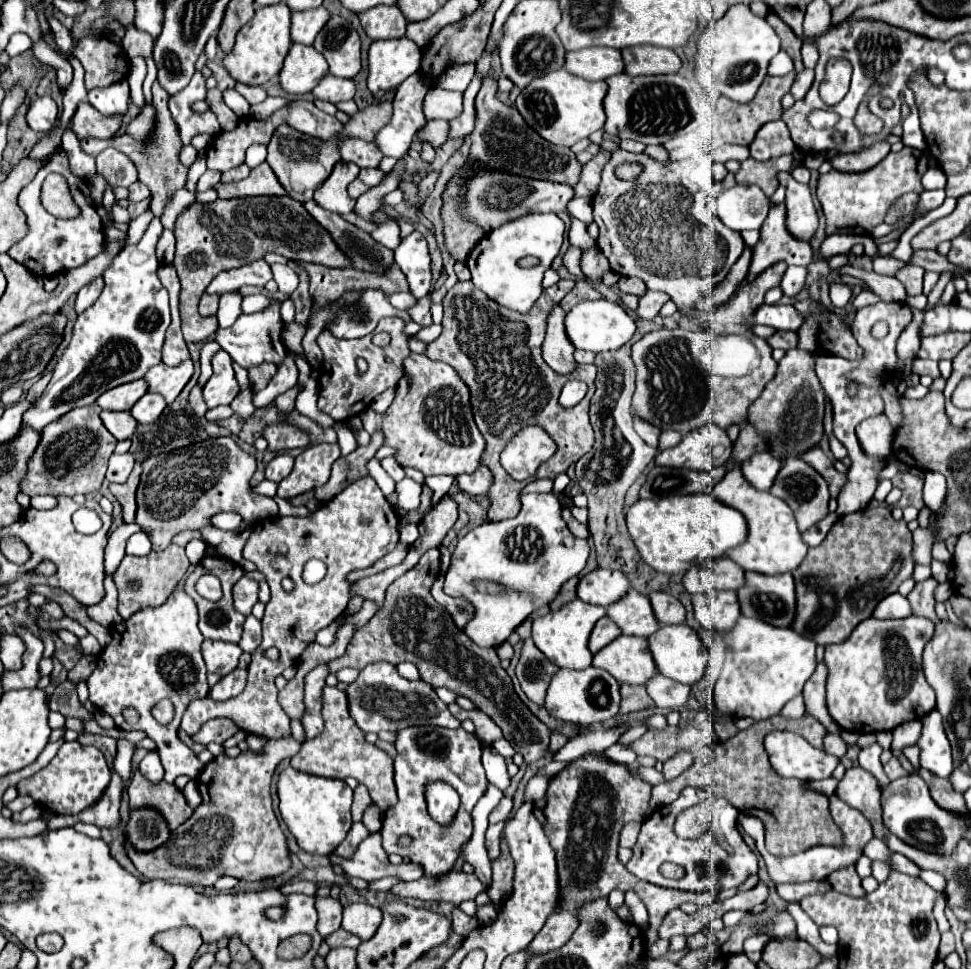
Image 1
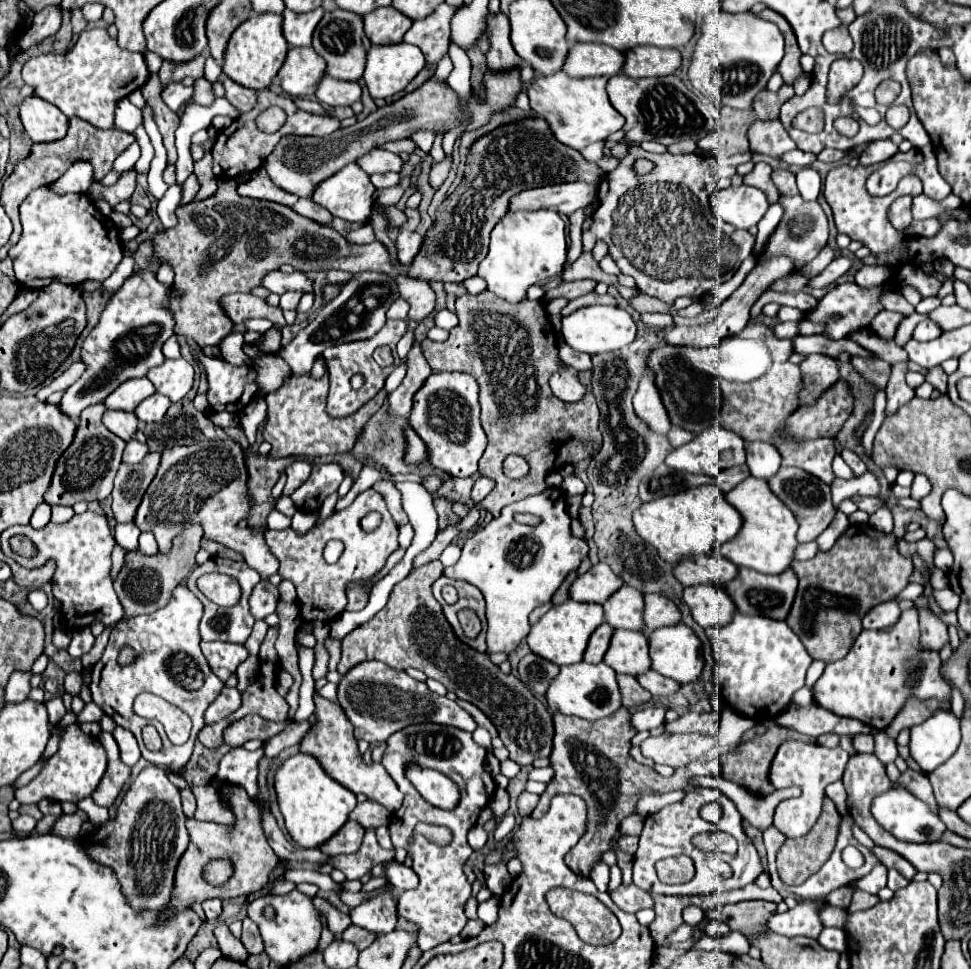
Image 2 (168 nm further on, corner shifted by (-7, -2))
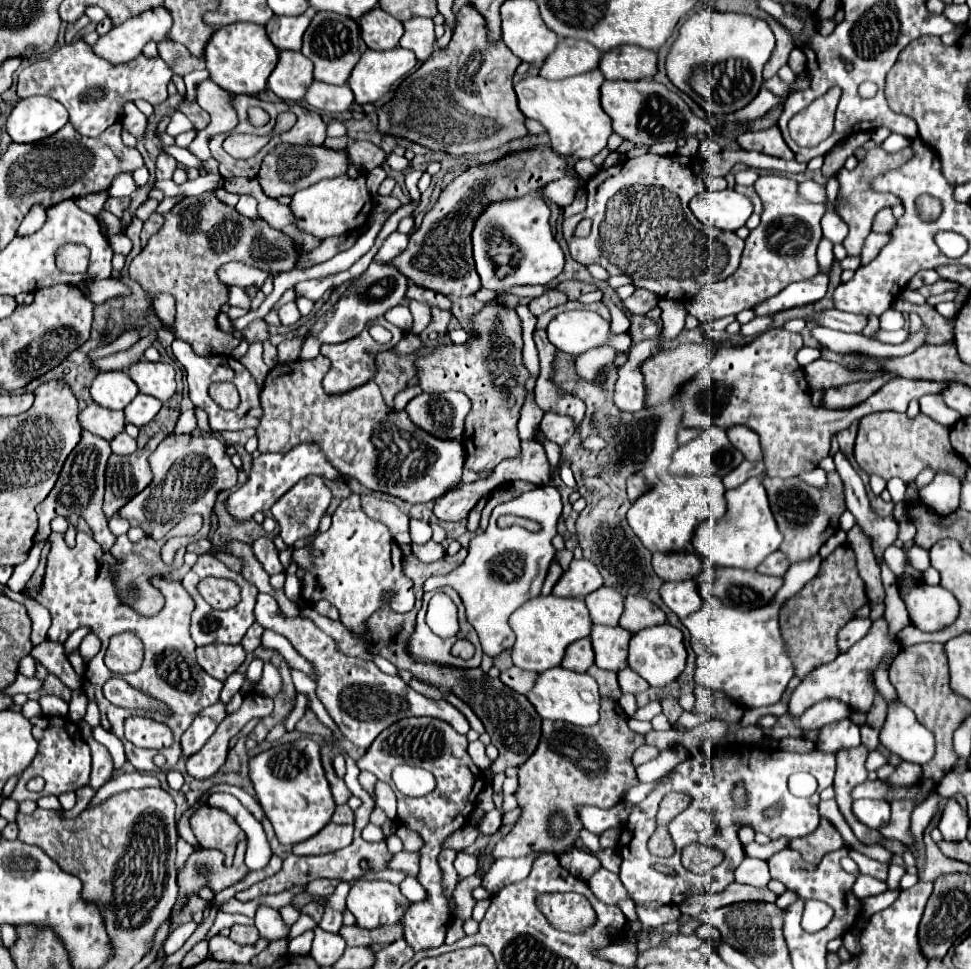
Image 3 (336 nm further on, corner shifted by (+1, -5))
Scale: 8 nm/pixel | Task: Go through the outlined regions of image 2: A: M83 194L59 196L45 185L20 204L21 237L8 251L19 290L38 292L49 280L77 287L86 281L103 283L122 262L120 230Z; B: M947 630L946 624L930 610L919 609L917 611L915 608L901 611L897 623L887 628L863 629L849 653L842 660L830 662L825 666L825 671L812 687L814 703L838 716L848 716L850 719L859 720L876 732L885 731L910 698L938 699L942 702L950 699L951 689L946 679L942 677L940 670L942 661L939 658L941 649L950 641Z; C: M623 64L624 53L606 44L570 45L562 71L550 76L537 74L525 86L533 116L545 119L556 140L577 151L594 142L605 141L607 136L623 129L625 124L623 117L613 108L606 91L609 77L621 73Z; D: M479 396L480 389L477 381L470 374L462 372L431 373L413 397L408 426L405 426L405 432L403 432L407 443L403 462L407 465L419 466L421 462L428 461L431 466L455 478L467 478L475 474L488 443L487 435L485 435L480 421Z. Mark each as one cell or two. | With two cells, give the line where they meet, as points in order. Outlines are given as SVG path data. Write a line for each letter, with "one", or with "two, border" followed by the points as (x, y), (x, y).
A: one
B: two, border (918, 611), (919, 645), (922, 648), (929, 648), (938, 653)
C: two, border (561, 71), (575, 77), (595, 75), (608, 77)
D: two, border (408, 425), (424, 442), (428, 460)

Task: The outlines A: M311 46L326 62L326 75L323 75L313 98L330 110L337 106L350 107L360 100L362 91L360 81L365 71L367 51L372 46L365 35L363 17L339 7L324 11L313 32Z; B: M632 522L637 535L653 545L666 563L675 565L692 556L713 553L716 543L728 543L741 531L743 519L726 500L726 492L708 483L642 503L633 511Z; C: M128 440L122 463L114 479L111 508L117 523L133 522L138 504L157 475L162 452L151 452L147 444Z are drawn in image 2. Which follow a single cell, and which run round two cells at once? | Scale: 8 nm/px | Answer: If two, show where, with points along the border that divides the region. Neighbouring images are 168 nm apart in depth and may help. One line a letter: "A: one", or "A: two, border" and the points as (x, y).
A: two, border (326, 75), (336, 79), (359, 81)
B: one
C: two, border (150, 451), (139, 462), (132, 464), (122, 463)

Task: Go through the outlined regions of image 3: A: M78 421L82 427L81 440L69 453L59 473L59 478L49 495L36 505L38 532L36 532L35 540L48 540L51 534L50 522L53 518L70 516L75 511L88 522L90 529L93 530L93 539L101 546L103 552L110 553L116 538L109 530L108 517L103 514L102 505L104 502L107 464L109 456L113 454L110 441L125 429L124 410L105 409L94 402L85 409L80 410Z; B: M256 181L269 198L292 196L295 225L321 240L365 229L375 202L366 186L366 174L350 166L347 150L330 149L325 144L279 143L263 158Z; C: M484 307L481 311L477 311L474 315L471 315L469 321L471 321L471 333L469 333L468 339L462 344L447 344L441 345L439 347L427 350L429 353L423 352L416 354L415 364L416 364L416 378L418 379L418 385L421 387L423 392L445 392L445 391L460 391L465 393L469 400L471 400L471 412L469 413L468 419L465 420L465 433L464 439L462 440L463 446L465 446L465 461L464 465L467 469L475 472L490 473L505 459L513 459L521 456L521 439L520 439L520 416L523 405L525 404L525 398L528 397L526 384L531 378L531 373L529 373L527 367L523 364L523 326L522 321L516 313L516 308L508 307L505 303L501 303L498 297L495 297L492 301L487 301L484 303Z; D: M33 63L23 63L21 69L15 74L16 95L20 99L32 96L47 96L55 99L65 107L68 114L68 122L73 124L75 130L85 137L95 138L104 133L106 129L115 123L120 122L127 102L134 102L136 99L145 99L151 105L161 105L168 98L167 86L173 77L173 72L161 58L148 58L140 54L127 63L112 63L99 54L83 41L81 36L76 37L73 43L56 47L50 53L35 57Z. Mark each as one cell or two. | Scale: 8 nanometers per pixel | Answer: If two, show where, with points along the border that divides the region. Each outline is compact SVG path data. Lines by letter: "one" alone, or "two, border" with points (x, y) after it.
A: two, border (82, 429), (85, 428), (109, 441)
B: two, border (350, 166), (339, 176), (323, 178), (305, 188), (300, 188), (291, 195)
C: one
D: one

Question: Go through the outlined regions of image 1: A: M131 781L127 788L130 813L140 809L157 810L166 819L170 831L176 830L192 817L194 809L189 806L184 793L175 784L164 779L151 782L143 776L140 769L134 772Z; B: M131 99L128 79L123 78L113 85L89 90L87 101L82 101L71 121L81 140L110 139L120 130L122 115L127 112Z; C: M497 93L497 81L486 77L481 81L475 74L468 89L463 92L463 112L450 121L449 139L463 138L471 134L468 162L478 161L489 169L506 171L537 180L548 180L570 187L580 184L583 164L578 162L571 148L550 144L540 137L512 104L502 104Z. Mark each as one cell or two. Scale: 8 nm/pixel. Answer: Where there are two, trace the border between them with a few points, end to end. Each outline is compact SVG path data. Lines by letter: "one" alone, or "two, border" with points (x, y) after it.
A: one
B: two, border (87, 100), (104, 116), (121, 116)
C: two, border (481, 81), (474, 98), (474, 127), (471, 133)

